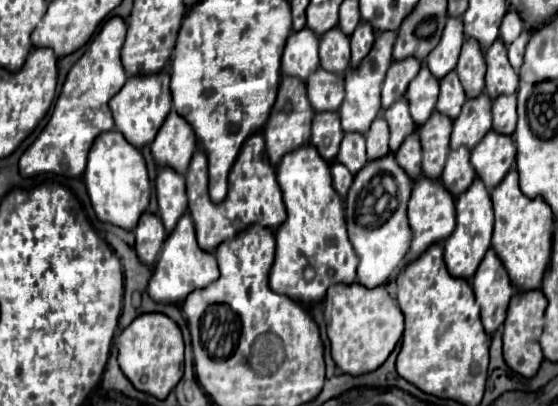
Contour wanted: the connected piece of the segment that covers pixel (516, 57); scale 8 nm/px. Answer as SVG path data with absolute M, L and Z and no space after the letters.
M524 30L524 32L508 46L508 60L510 60L512 68L516 68L516 70L520 70L520 66L522 66L522 60L524 60L524 48L526 48L528 40L530 40L530 32Z

